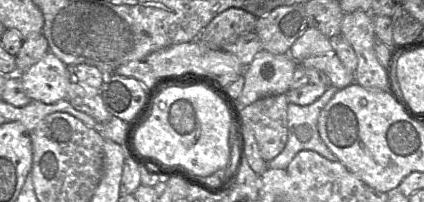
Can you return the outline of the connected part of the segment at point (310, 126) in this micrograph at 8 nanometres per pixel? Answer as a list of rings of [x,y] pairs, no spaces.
[[[328,86],[324,94],[310,105],[288,104],[288,140],[283,151],[268,162],[269,168],[286,168],[302,150],[317,152],[331,162],[338,161],[337,156],[323,142],[318,131],[319,115],[338,90],[334,86]]]

